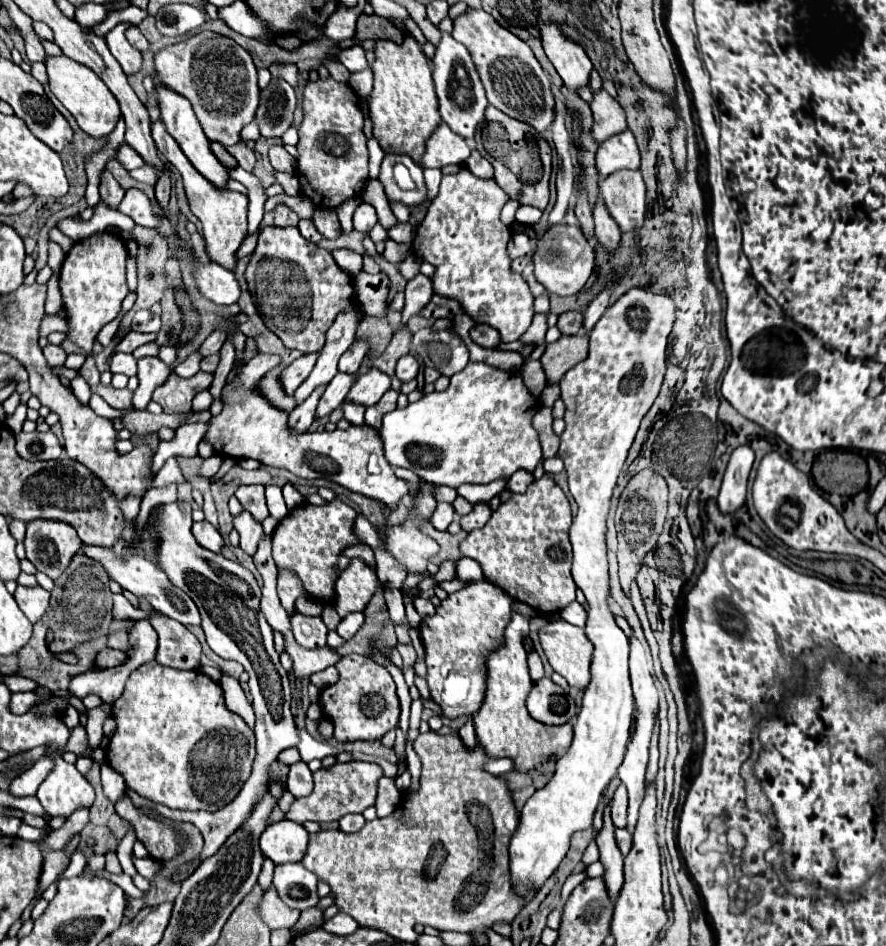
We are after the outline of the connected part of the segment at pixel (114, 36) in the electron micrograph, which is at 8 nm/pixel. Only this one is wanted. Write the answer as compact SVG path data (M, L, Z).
M124 23L124 25L116 25L108 35L106 35L106 43L112 51L112 55L118 59L118 63L122 65L124 73L126 75L132 75L140 69L142 65L142 53L138 49L134 49L126 37L124 37L124 31L130 27L132 23Z

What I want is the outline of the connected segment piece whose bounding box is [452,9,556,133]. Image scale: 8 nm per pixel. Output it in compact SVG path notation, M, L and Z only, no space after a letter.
M468 9L466 13L454 19L452 37L466 45L468 51L472 53L490 105L518 121L532 125L538 133L550 129L556 117L552 83L548 73L544 73L544 69L540 67L532 49L522 39L518 39L514 33L498 25L494 17L488 15L486 11L476 9Z

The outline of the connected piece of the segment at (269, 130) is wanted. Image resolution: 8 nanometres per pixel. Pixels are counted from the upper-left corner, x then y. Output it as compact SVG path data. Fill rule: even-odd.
M272 79L272 83L260 91L260 105L256 111L260 135L266 139L280 139L292 125L294 107L294 89L284 81Z

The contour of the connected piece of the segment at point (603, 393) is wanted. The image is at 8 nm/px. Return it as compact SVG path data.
M634 287L618 297L602 315L602 319L594 325L590 333L590 353L588 359L574 365L562 379L562 401L566 403L566 429L560 435L560 451L558 455L564 459L568 471L570 493L578 503L578 515L570 527L570 543L574 547L574 563L572 563L572 579L578 589L584 593L588 601L588 619L586 619L586 635L594 645L592 657L592 681L584 691L582 709L576 717L574 725L574 741L566 755L556 761L556 773L550 783L538 789L524 805L520 813L520 825L510 841L510 875L512 875L512 891L518 897L526 897L532 891L540 891L544 881L558 869L560 861L566 857L570 847L570 837L576 831L592 827L594 811L604 795L608 783L616 775L620 767L626 743L630 737L632 713L634 713L634 697L628 677L628 653L630 645L624 631L616 625L614 615L608 607L610 581L608 581L608 559L606 559L606 517L610 509L612 489L616 487L616 479L622 471L622 465L628 457L636 431L640 427L642 417L652 407L658 397L668 361L668 335L672 333L672 325L676 321L676 303L668 295L658 295L642 287Z

